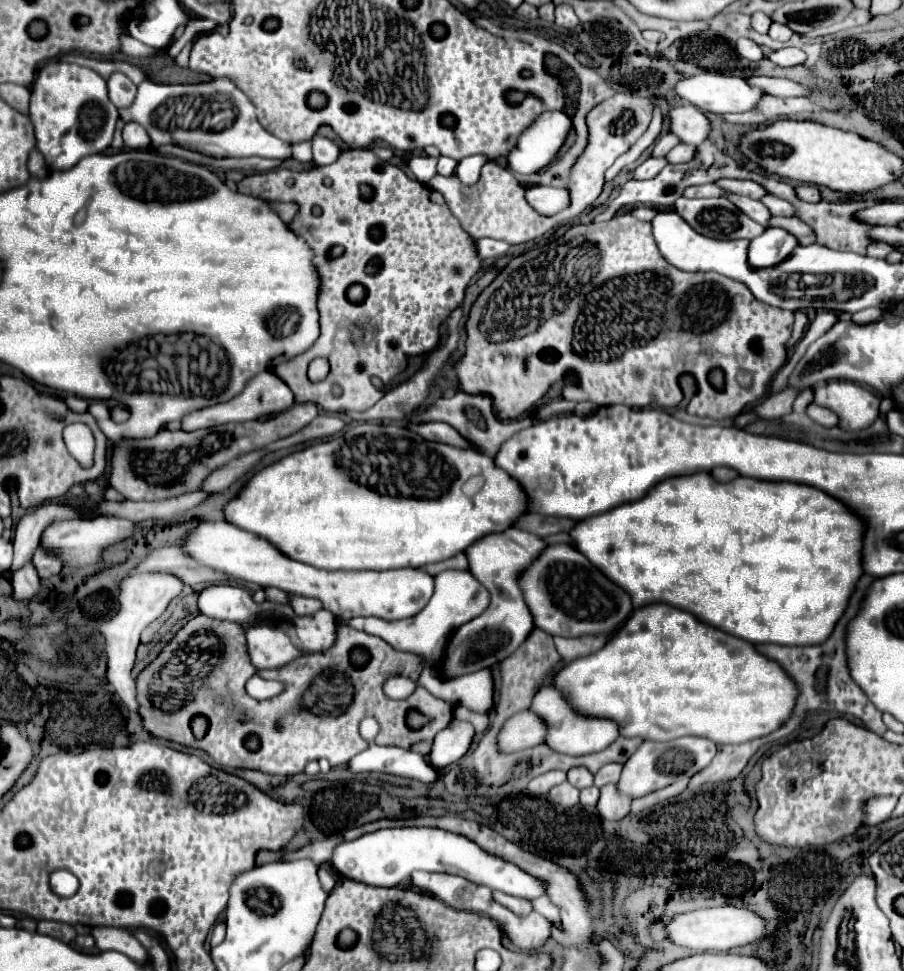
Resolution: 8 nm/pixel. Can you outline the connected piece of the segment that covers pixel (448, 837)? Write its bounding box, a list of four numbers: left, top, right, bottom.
[332,827,546,899]

